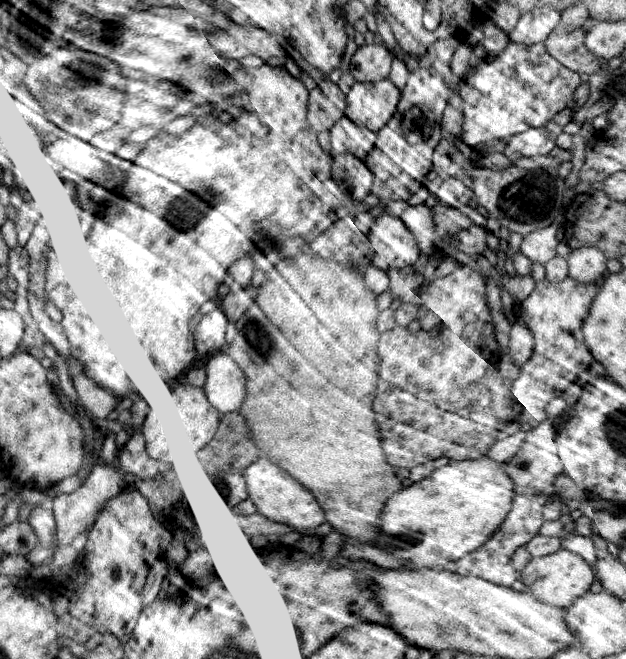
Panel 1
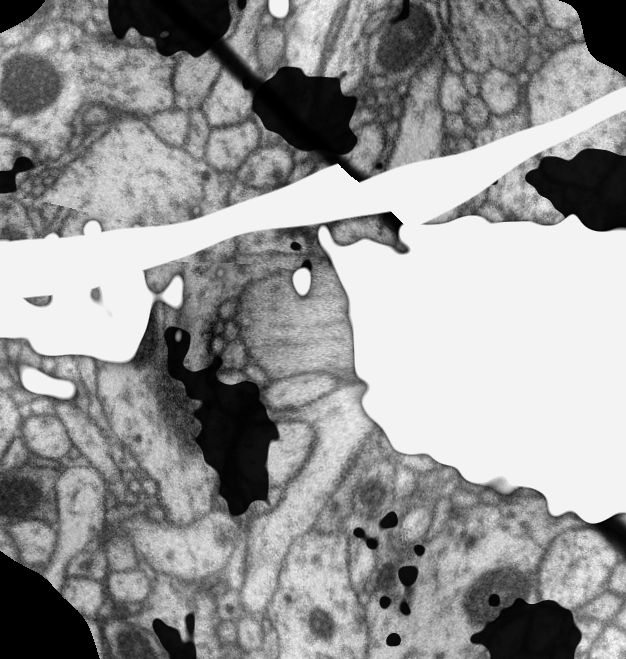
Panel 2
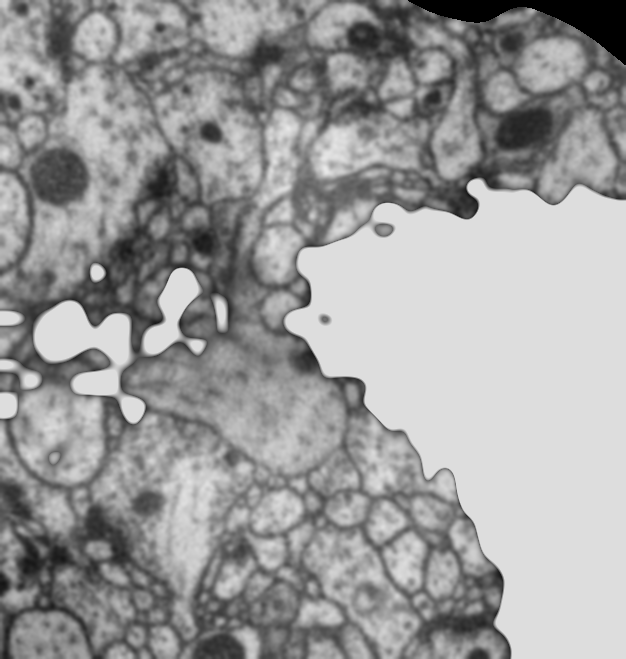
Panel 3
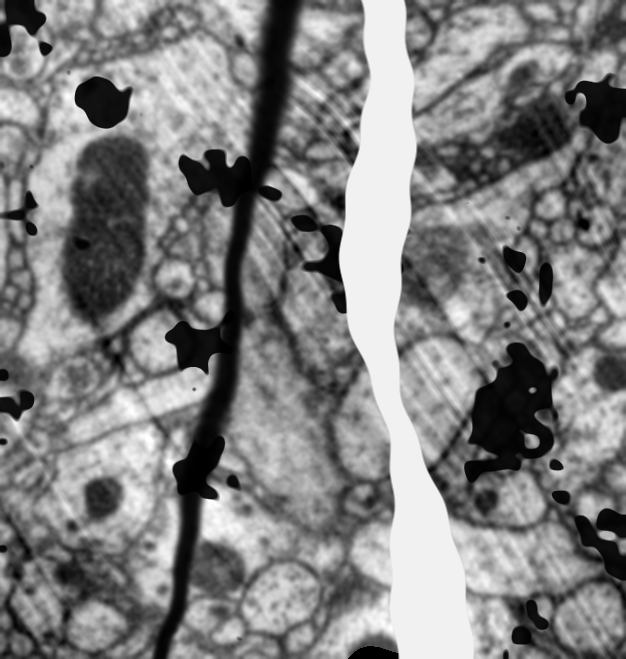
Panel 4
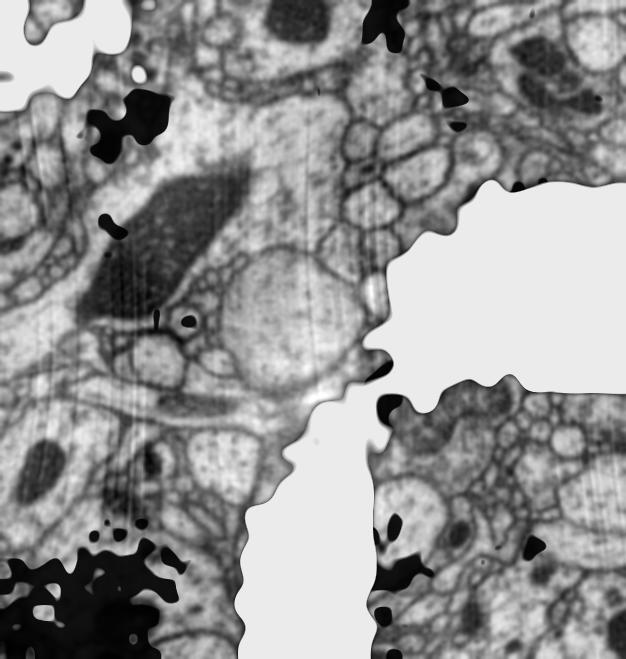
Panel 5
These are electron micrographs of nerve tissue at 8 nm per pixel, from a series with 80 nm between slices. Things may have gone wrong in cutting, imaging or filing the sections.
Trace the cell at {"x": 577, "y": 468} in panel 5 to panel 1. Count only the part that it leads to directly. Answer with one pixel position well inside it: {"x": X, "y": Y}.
{"x": 554, "y": 314}

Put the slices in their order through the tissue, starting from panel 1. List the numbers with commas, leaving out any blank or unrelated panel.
1, 3, 2, 4, 5

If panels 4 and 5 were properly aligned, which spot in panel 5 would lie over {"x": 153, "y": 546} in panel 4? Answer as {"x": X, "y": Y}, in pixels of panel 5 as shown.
{"x": 46, "y": 551}

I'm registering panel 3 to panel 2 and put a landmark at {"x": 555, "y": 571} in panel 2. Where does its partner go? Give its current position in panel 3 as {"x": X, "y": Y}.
{"x": 19, "y": 205}

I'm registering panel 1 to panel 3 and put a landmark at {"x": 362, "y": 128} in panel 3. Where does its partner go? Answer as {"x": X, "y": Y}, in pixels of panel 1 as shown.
{"x": 29, "y": 446}

